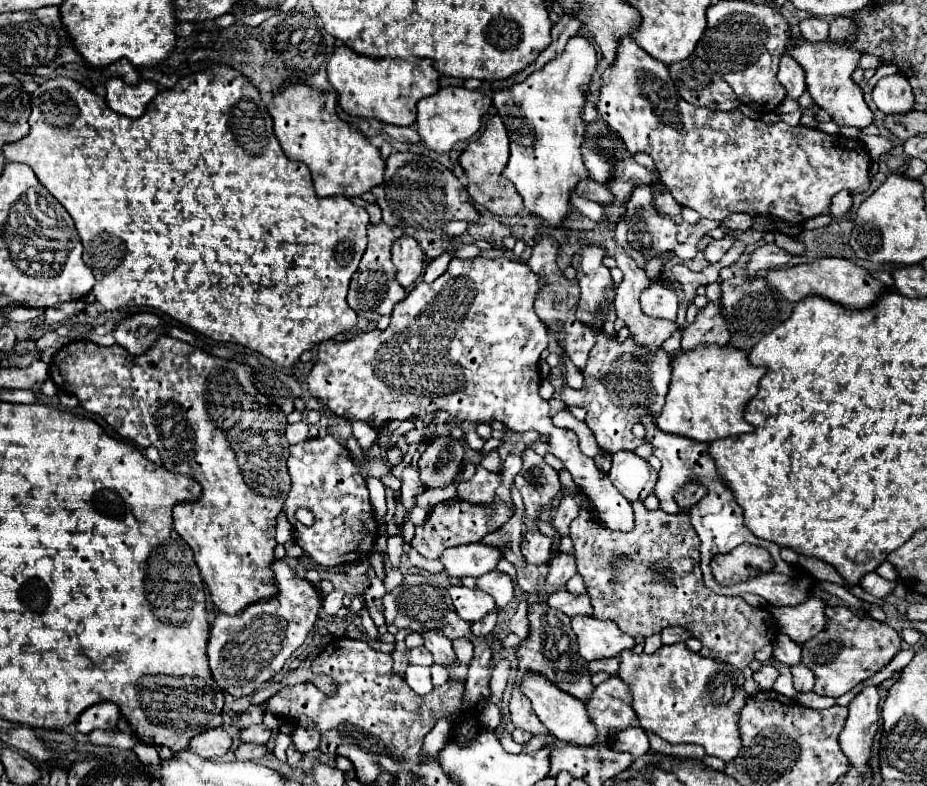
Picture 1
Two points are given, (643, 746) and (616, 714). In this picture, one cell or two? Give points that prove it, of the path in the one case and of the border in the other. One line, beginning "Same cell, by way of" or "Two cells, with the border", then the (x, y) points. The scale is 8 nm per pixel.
Two cells, with the border (610, 743), (614, 740), (614, 737), (617, 737), (617, 734), (636, 724)

